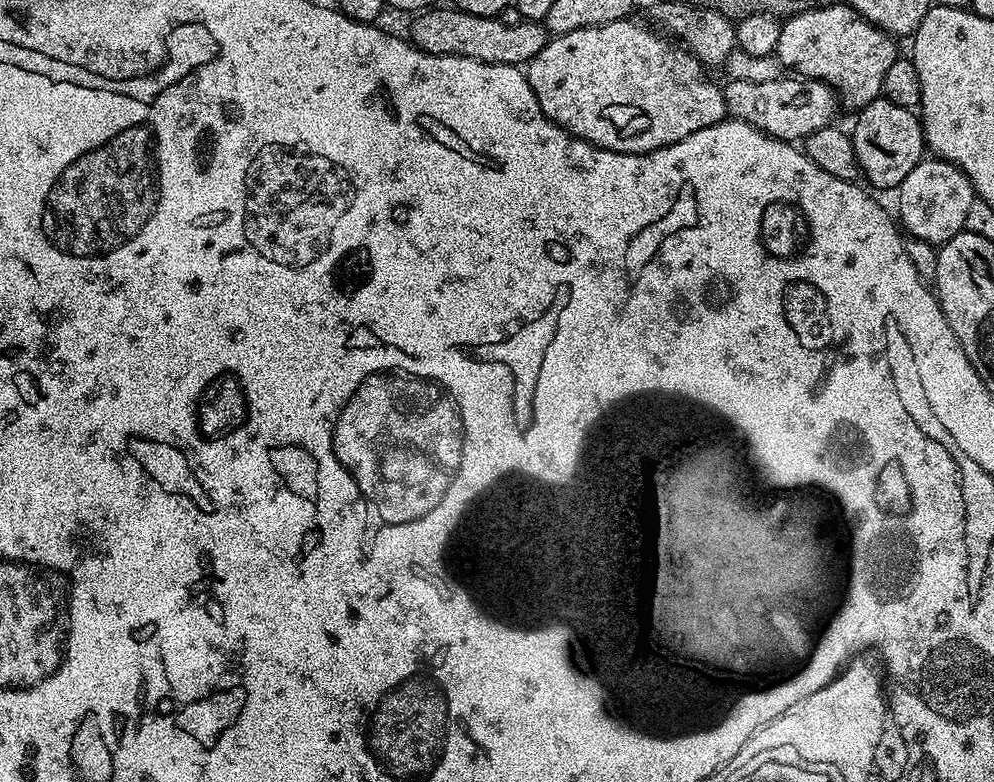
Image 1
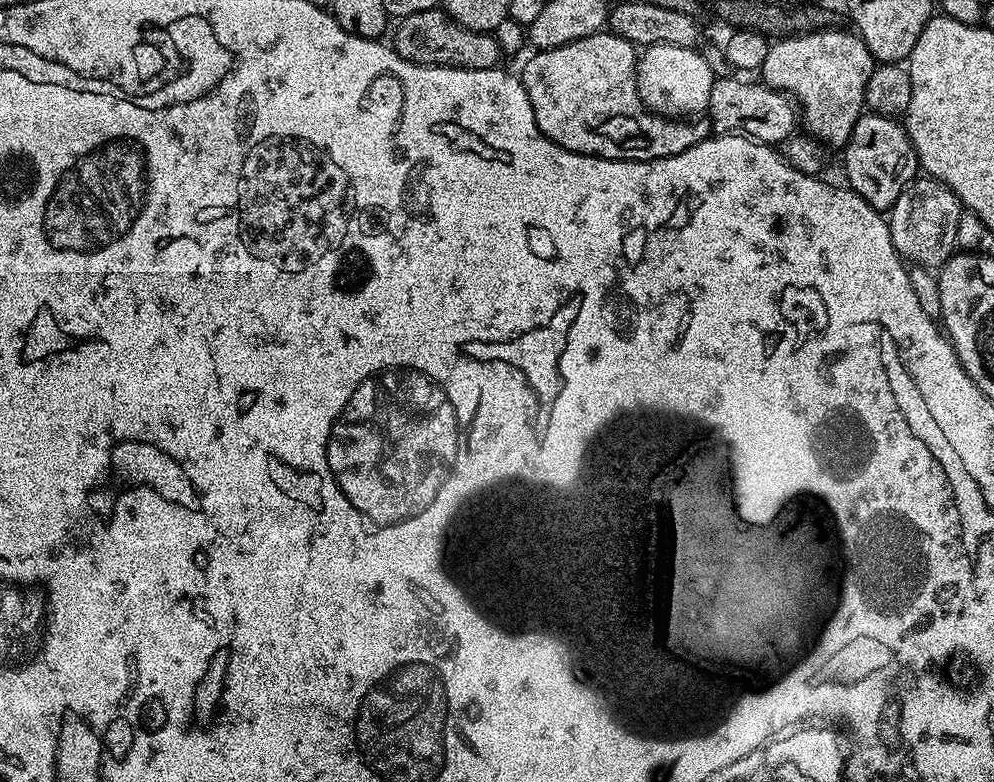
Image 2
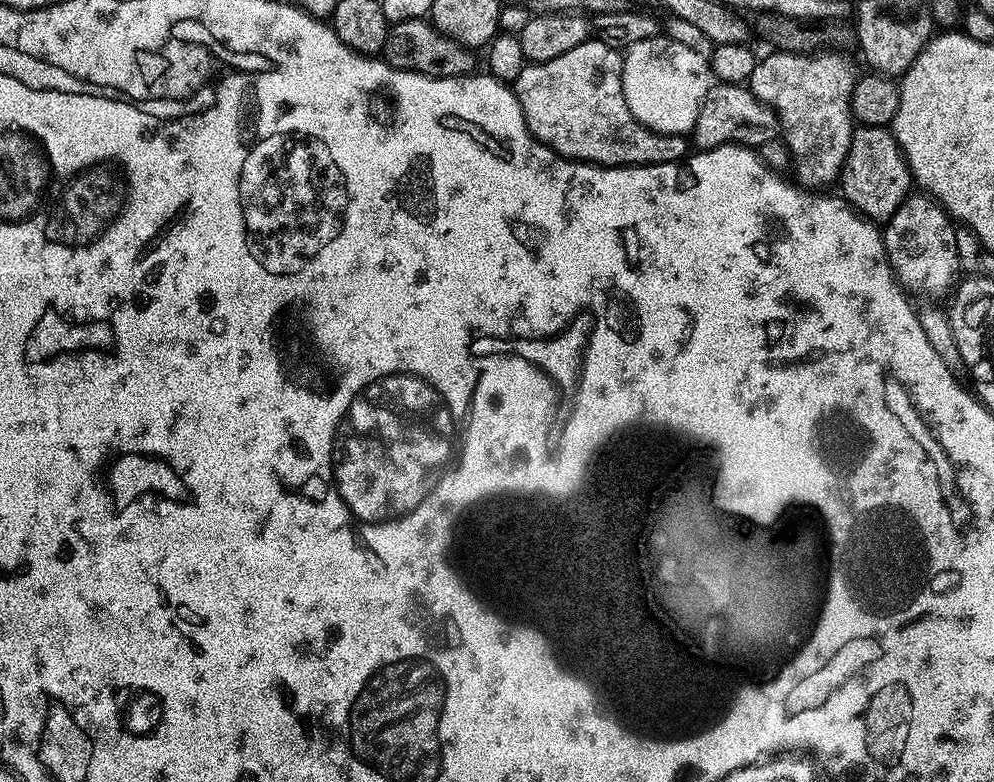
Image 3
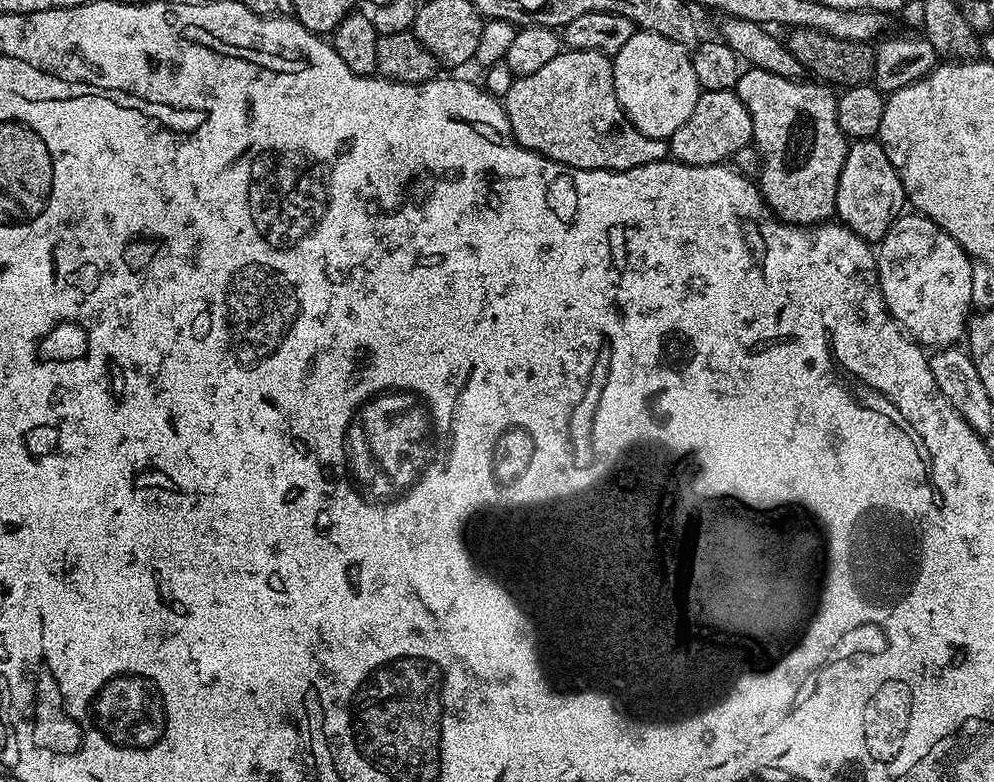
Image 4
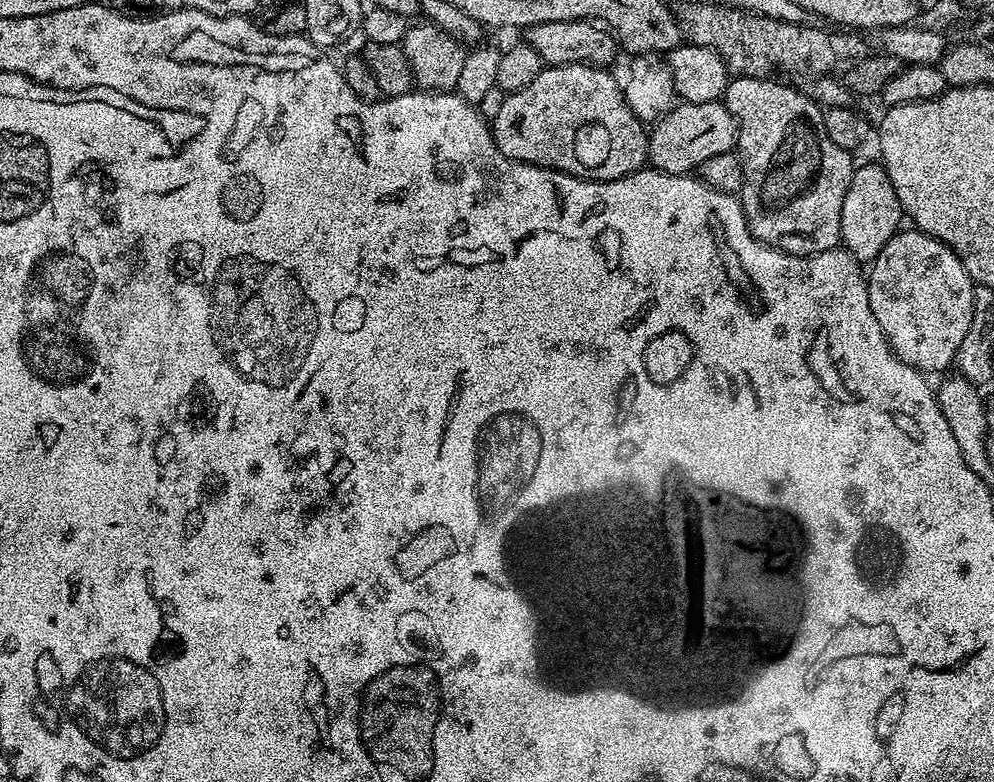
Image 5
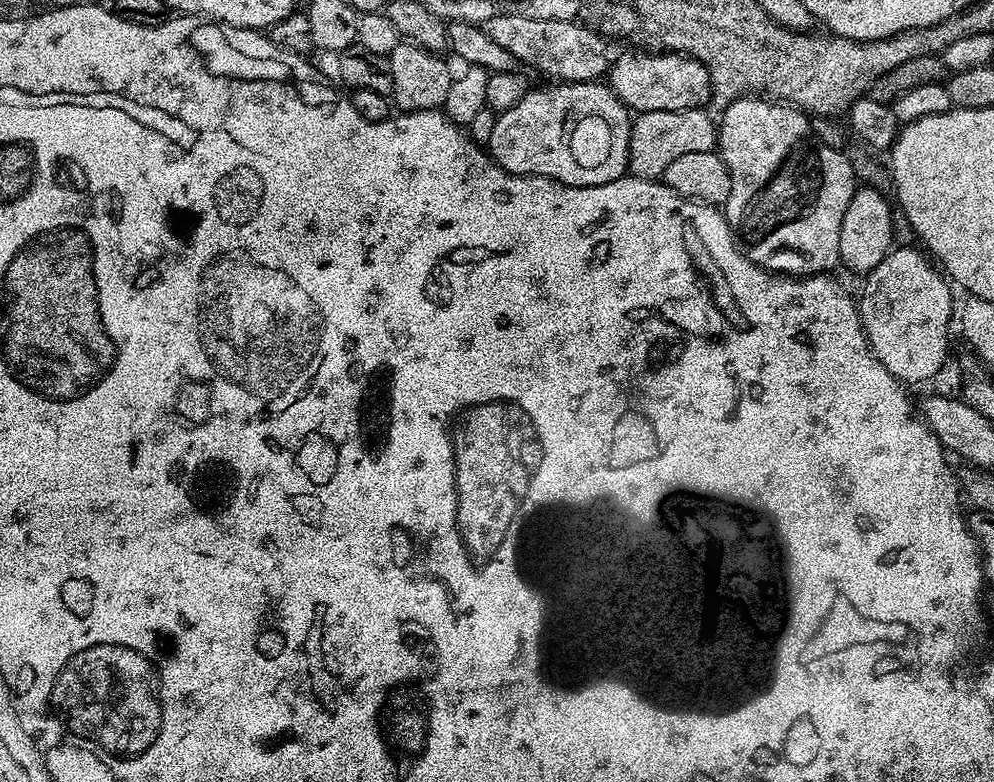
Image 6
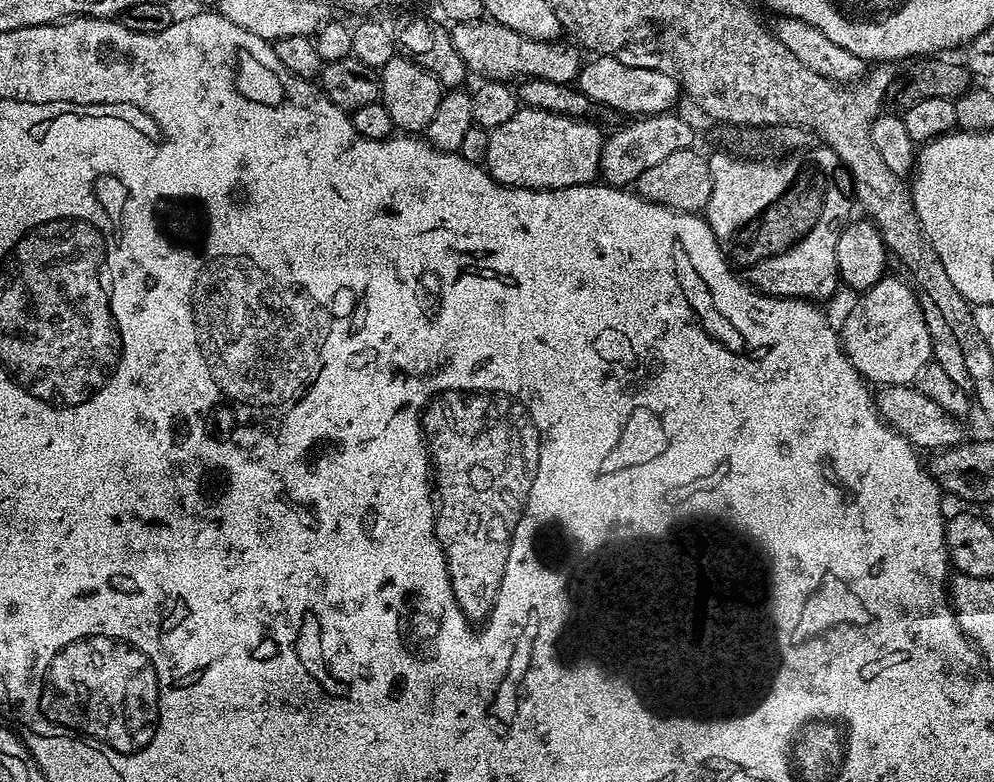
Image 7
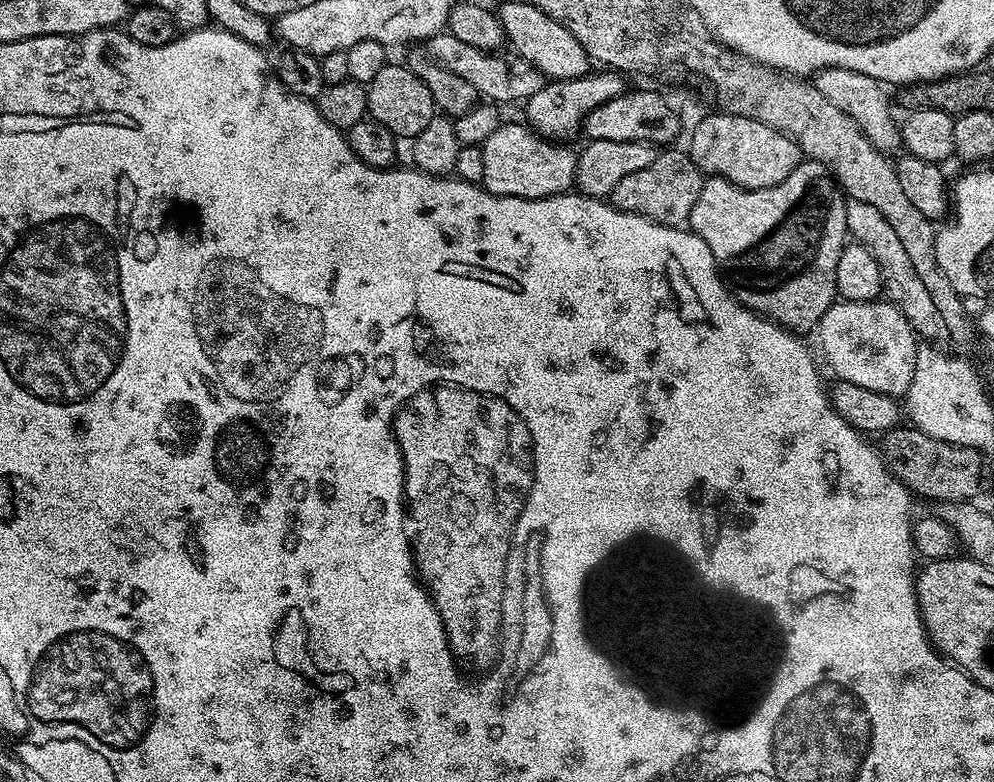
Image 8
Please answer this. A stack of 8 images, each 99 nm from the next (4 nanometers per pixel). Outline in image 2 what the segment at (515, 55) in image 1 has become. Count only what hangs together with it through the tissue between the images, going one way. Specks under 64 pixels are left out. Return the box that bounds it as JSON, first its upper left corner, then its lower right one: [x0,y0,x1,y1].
[390,7,502,70]

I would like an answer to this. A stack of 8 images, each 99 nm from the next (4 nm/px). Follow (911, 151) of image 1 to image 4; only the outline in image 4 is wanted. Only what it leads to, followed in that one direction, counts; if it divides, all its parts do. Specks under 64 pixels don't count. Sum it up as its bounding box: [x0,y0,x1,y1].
[836,139,905,242]

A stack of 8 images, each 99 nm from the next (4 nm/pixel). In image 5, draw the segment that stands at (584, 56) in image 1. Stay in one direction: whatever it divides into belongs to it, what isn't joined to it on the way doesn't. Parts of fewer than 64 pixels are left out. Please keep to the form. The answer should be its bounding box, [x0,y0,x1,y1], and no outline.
[490,64,649,180]

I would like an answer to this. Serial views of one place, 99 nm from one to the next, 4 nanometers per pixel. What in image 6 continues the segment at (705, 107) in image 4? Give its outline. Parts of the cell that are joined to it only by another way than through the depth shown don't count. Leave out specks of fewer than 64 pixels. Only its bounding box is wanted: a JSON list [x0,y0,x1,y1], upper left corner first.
[627,107,718,178]

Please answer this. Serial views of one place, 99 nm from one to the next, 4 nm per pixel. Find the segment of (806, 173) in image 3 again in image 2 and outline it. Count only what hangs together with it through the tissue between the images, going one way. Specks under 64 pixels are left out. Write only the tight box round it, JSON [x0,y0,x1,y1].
[758,30,874,150]

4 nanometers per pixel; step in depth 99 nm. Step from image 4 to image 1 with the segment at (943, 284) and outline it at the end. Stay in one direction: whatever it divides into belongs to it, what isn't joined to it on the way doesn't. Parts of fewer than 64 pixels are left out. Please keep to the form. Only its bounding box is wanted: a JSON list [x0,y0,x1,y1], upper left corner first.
[898,158,974,245]

